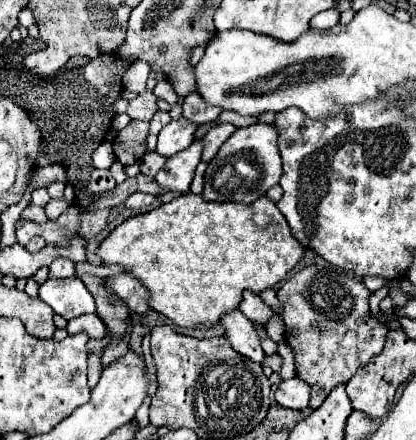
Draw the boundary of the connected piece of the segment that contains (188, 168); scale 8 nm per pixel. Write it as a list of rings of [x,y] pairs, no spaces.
[[[197,140],[183,152],[167,158],[165,166],[155,176],[155,182],[159,184],[159,188],[163,192],[187,194],[193,180],[193,172],[201,162],[201,150],[203,150],[201,140]]]

